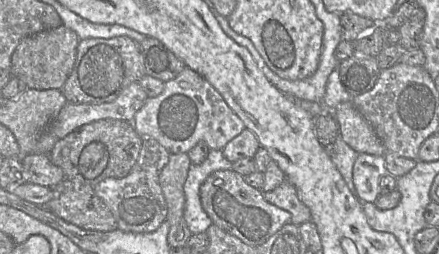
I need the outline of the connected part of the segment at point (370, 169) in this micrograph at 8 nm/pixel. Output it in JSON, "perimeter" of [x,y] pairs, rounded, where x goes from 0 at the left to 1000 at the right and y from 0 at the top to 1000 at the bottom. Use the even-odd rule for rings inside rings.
{"perimeter":[[[818,602],[804,654],[804,717],[822,795],[856,791],[868,768],[863,709],[884,681],[875,614]]]}

